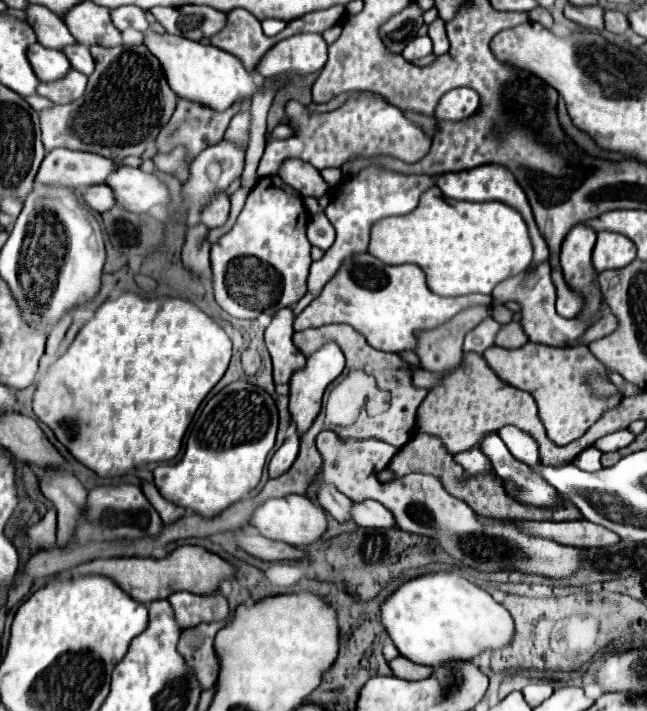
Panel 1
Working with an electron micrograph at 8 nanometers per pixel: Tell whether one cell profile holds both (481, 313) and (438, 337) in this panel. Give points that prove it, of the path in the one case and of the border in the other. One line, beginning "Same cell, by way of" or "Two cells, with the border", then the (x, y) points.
Same cell, by way of (459, 322)

